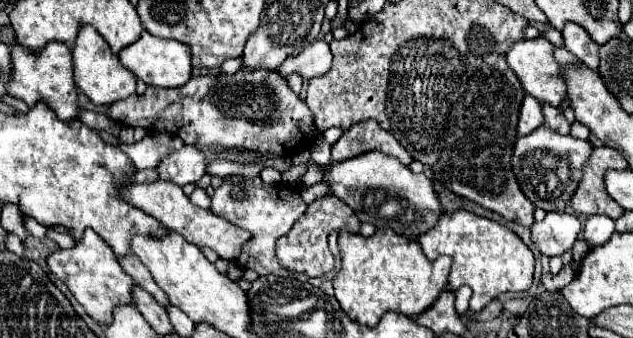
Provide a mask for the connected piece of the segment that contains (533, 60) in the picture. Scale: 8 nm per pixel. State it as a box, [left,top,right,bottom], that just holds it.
[508,37,566,107]

